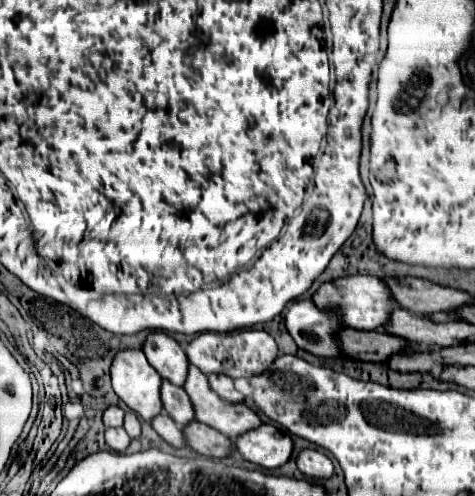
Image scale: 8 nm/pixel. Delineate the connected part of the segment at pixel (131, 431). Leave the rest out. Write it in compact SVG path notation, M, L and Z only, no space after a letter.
M133 412L125 414L125 424L123 424L123 428L127 430L127 434L129 434L131 438L141 436L141 422L139 422L139 418L137 418Z

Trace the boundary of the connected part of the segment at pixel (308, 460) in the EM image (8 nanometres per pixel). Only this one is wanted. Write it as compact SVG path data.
M303 450L297 456L297 468L313 480L327 480L333 476L333 464L331 460L317 450Z

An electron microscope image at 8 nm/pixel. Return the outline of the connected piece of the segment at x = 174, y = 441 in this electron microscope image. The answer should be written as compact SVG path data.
M159 414L151 426L155 428L155 432L167 440L173 448L187 448L187 442L185 442L185 436L183 436L183 430L167 416L167 414Z

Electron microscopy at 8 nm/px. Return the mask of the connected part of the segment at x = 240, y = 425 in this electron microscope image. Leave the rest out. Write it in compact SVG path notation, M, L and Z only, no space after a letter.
M189 366L189 376L185 382L185 392L189 394L193 408L195 408L195 418L197 422L203 422L227 438L239 438L241 434L249 432L251 428L257 428L263 424L259 414L251 410L247 404L231 404L227 400L221 400L207 382L207 376L197 368Z

